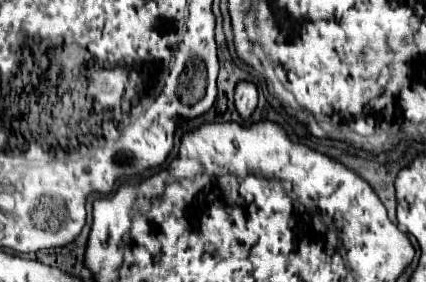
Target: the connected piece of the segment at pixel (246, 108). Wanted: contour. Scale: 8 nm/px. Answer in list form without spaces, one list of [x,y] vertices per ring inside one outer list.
[[[240,81],[236,85],[234,99],[236,99],[236,109],[242,115],[242,119],[248,119],[250,113],[254,111],[254,107],[256,107],[256,103],[258,103],[258,89],[256,89],[256,85],[250,83],[250,81]]]

